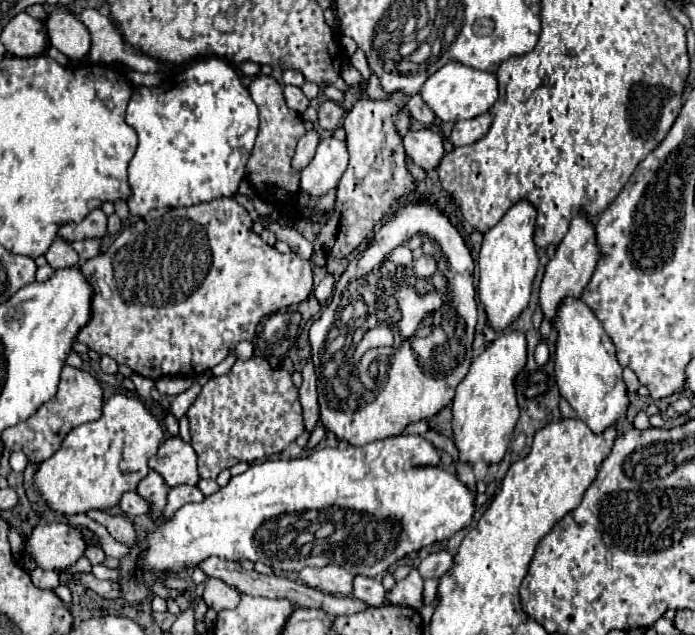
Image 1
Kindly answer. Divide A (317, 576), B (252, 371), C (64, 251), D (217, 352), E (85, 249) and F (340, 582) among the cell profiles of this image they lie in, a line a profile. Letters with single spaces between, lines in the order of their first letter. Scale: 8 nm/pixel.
A F
B
C
D
E

